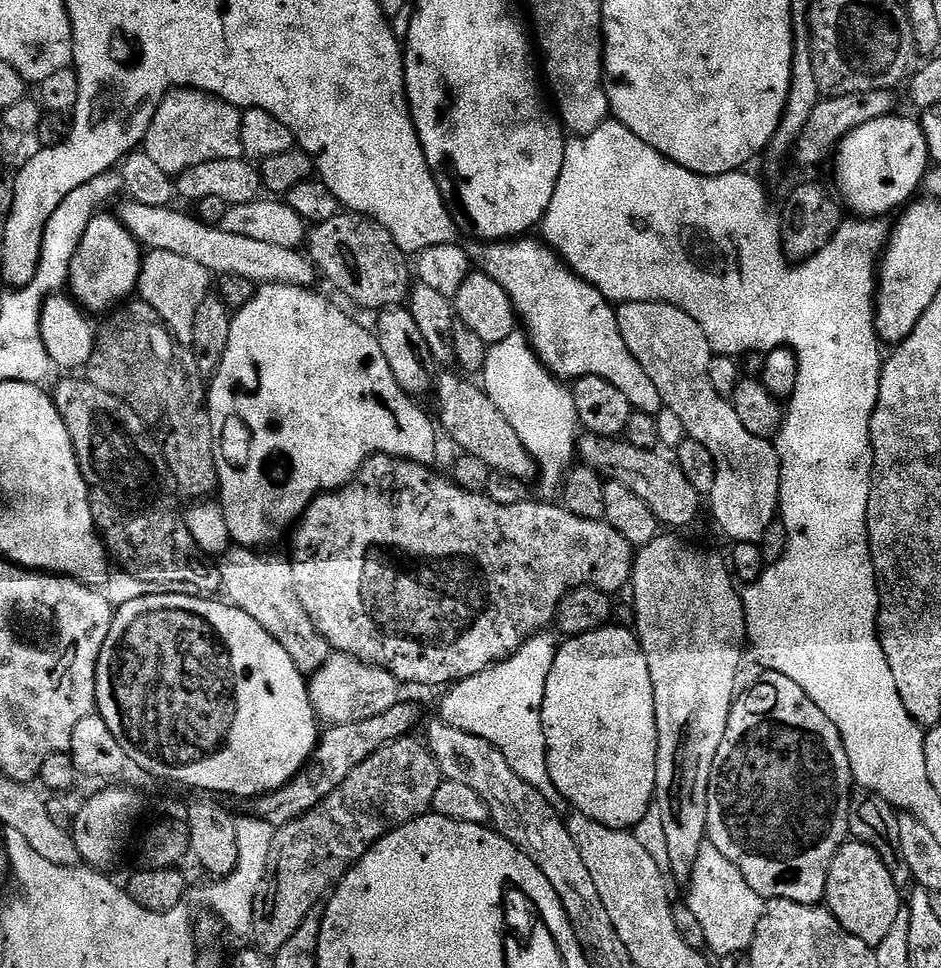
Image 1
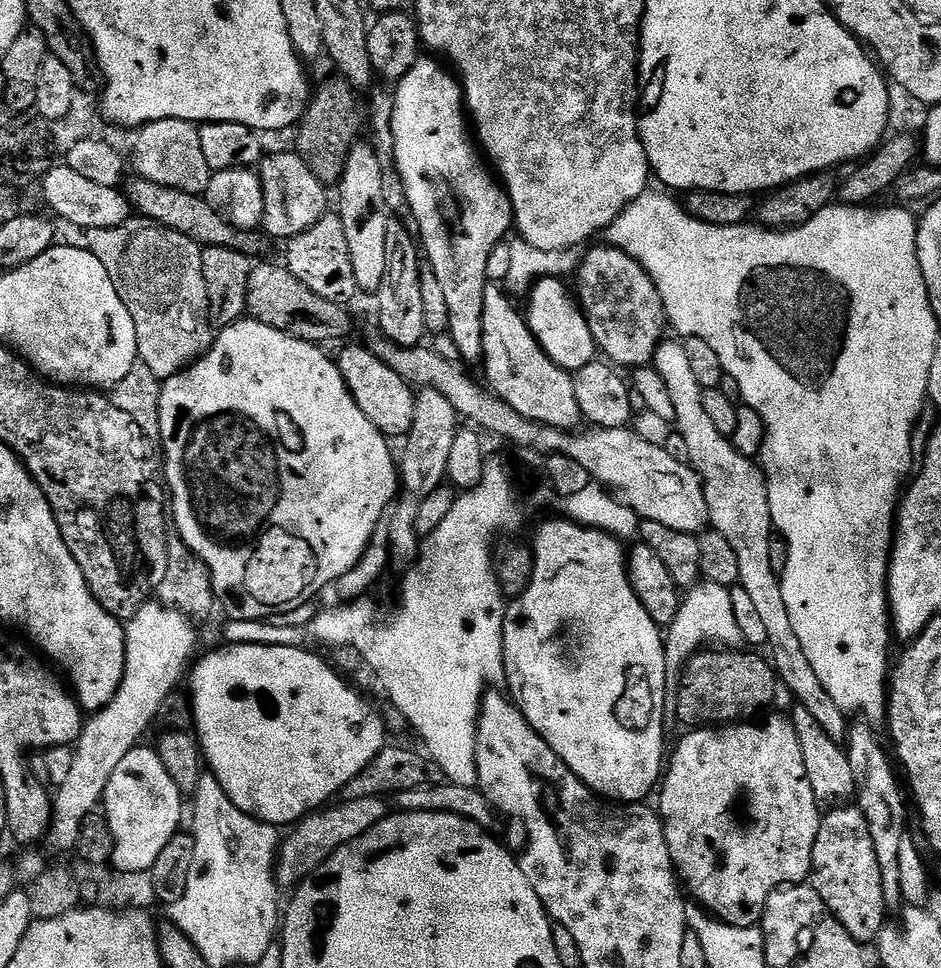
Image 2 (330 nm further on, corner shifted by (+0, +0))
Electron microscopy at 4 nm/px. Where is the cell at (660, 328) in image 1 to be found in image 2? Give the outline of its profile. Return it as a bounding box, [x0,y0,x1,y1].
[654,338,849,745]

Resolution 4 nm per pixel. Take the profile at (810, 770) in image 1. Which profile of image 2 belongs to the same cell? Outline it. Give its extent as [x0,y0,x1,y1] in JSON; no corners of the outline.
[658,716,822,928]

